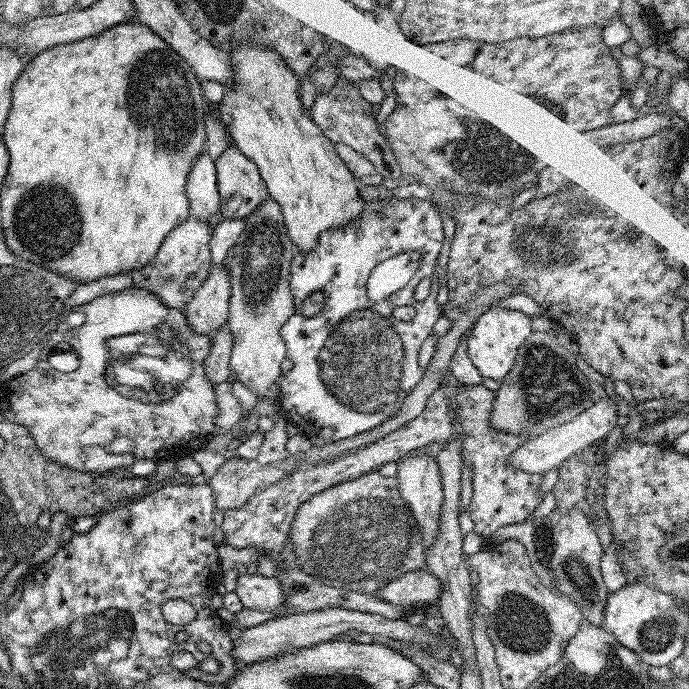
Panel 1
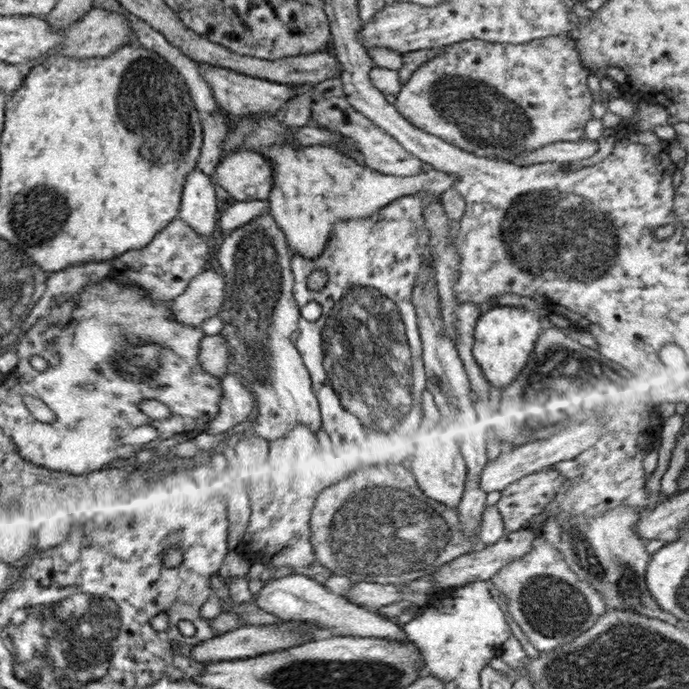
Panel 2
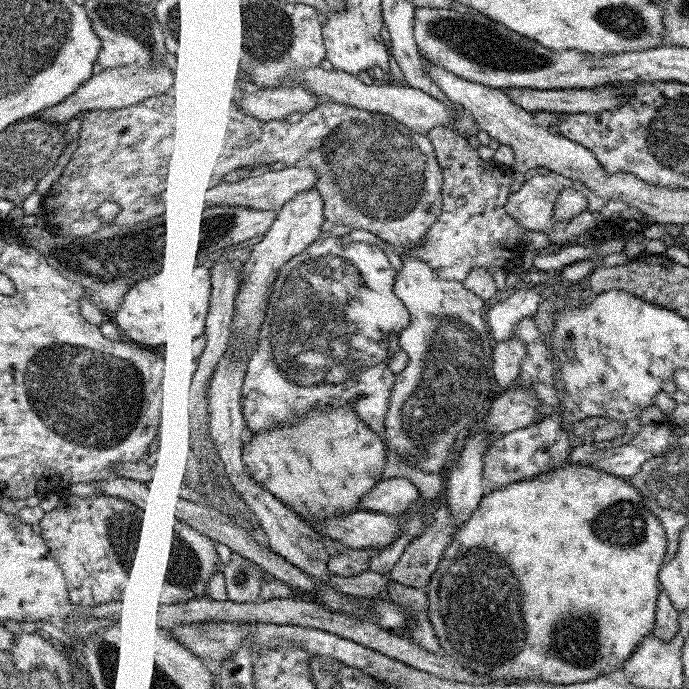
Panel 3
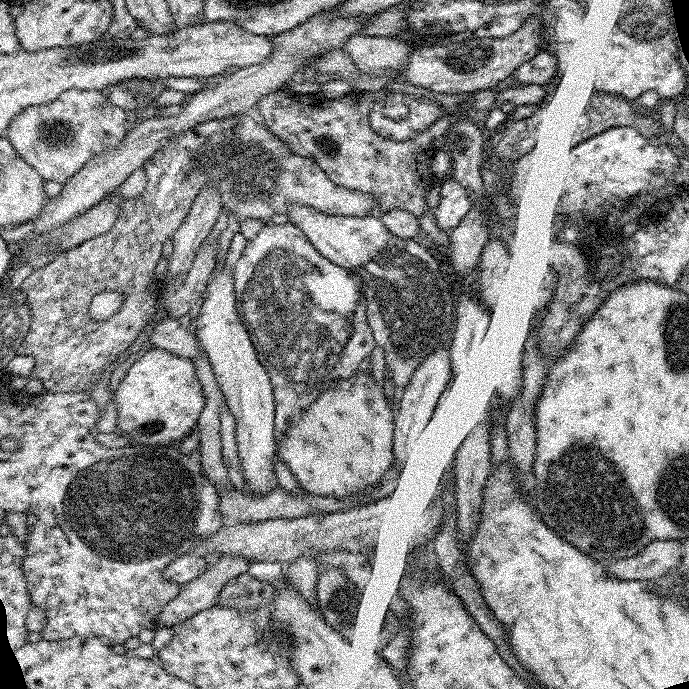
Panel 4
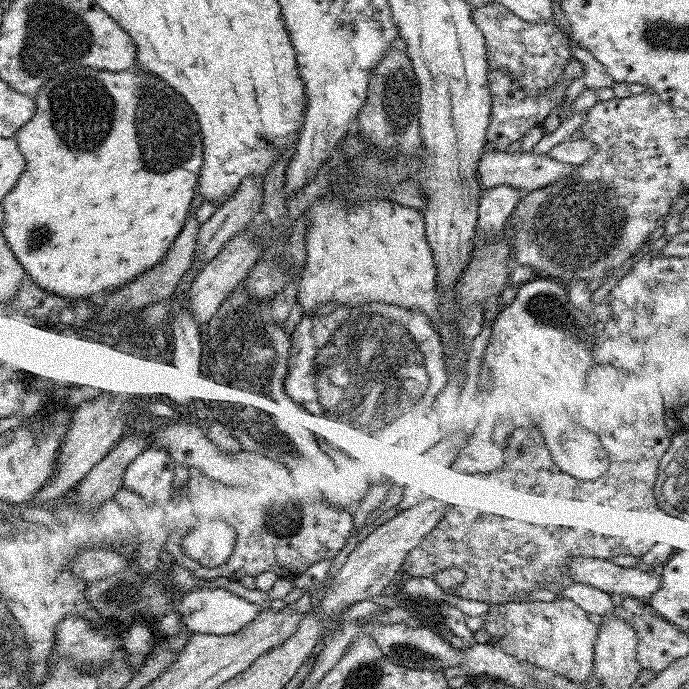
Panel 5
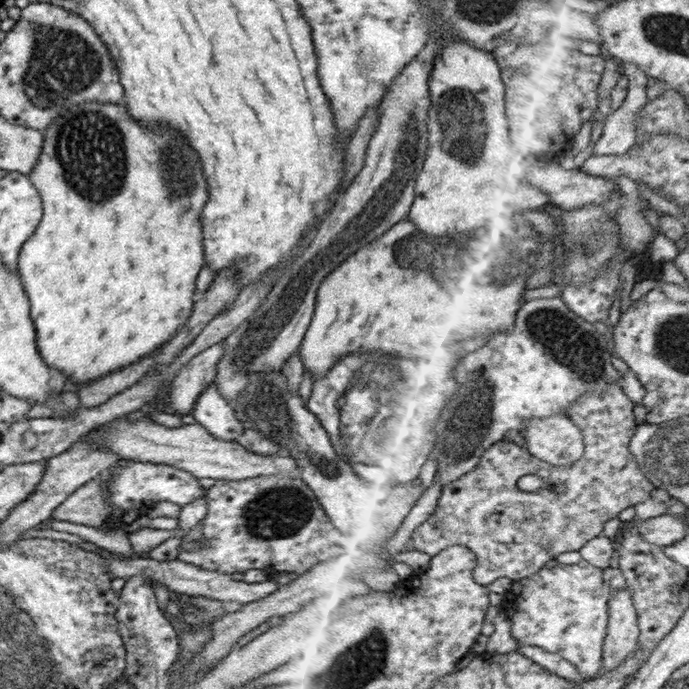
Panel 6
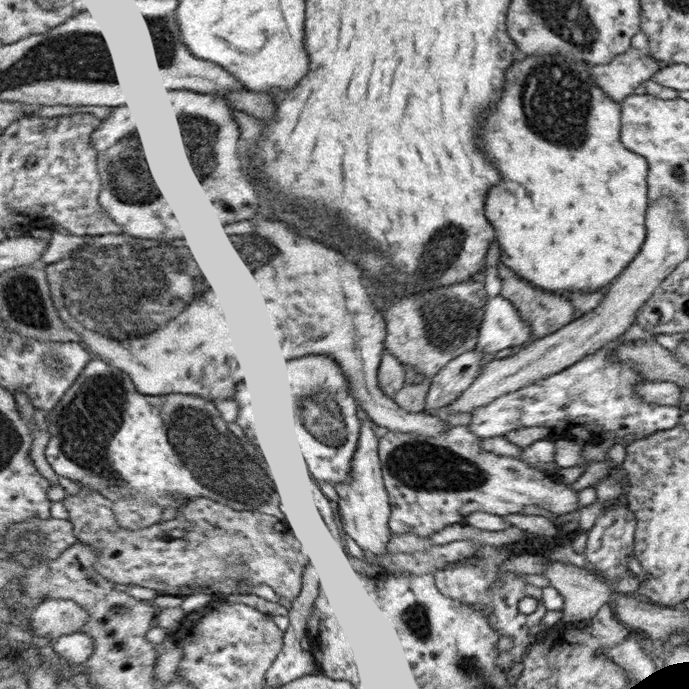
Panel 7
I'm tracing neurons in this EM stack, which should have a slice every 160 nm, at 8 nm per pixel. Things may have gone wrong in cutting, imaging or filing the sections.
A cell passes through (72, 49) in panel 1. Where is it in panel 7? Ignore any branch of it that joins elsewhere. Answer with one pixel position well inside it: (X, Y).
(569, 207)

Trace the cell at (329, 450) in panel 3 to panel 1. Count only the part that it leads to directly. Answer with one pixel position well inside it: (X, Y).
(266, 116)

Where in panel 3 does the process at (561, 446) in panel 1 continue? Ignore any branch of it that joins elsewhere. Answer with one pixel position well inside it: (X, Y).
(269, 190)

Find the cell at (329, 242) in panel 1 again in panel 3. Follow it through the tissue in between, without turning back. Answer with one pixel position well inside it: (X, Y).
(330, 321)

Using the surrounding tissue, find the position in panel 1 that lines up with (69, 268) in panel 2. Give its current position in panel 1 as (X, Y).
(84, 293)

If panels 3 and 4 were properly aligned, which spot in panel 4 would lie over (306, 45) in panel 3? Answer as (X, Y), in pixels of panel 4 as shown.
(104, 121)

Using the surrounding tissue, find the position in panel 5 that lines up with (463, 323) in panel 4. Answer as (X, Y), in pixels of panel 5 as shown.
(196, 289)

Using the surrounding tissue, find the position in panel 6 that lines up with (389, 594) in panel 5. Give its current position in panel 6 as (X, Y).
(389, 588)

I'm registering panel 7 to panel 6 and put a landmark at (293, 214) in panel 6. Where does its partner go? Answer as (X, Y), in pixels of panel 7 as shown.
(384, 190)

